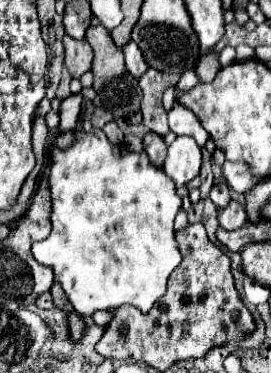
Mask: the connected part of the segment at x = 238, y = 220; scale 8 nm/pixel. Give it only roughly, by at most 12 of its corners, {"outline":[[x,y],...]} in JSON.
{"outline":[[232,200],[218,216],[224,230],[246,224],[244,206]]}

